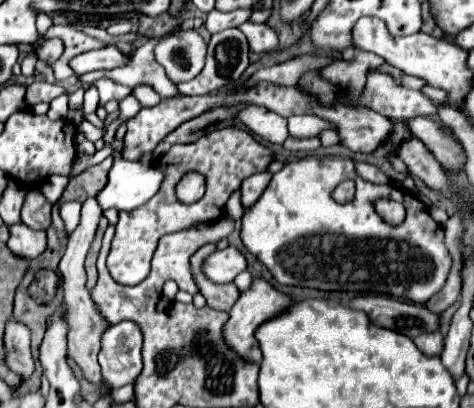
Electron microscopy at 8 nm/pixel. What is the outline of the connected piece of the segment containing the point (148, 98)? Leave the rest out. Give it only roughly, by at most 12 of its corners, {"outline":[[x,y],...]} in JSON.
{"outline":[[138,84],[132,94],[142,106],[154,106],[162,98],[148,84]]}

